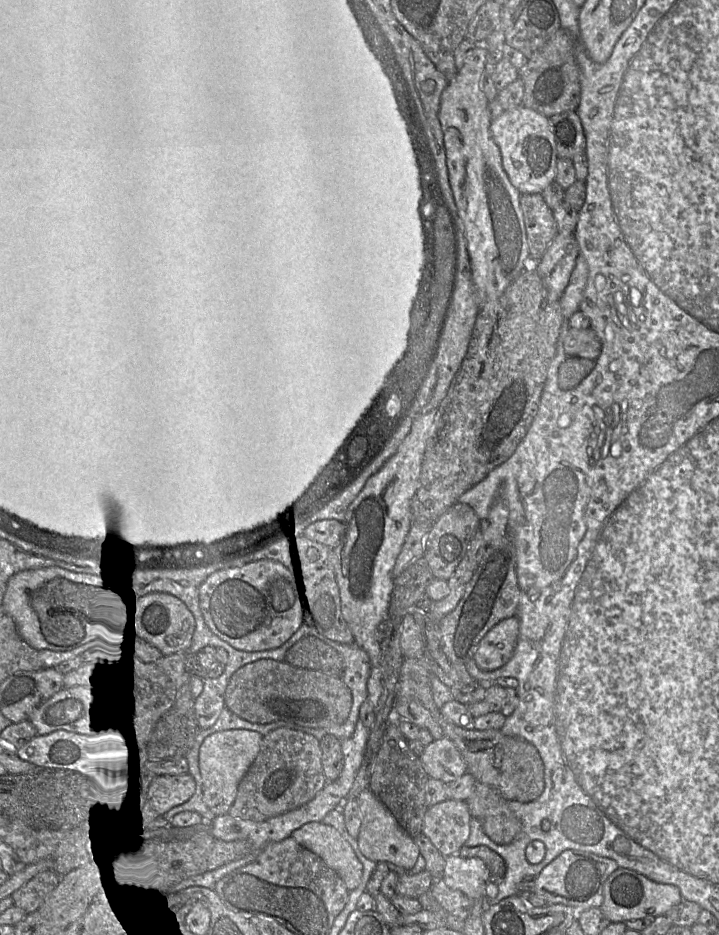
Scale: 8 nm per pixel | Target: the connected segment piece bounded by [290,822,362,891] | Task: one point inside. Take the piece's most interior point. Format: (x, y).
(323, 840)

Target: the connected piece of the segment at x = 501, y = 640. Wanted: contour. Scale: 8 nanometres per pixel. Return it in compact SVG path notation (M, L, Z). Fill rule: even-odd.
M516 615L501 620L480 641L473 656L476 665L484 671L494 671L513 656L518 642L520 622Z

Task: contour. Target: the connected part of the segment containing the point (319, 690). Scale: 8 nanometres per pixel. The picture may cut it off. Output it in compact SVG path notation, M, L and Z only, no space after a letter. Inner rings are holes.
M260 659L240 668L227 686L225 707L243 720L251 723L251 729L266 736L279 727L295 730L304 728L327 729L340 727L348 718L352 696L340 677L323 674L320 671L297 668L284 660Z

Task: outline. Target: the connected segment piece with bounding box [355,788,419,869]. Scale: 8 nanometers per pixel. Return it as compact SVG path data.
M368 789L356 796L360 812L360 828L356 837L358 850L373 862L391 862L404 869L411 869L419 856L419 849L413 838L397 823L387 808Z

